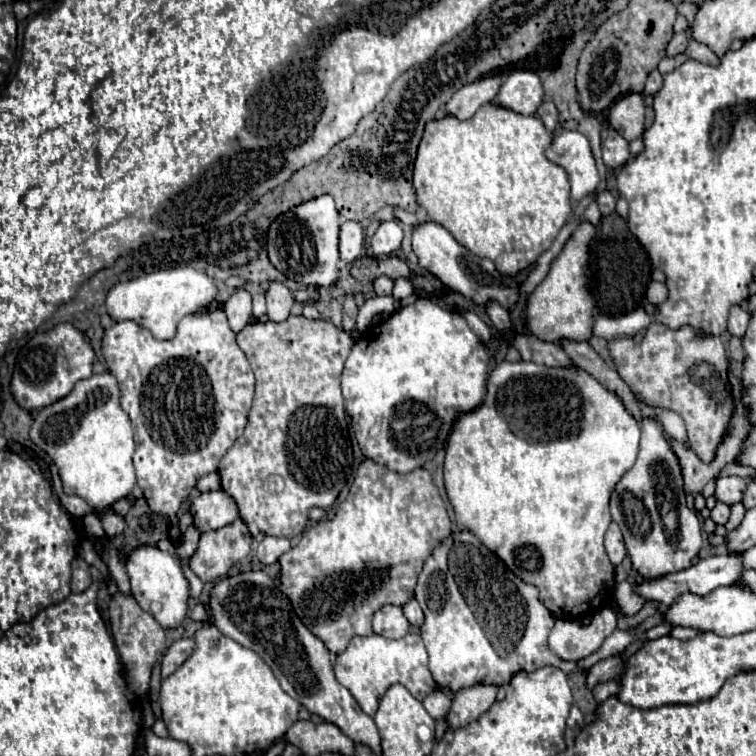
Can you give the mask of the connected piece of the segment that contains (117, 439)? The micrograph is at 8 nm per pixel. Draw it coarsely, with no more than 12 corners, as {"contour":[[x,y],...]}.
{"contour":[[112,373],[36,411],[30,439],[96,511],[136,485]]}

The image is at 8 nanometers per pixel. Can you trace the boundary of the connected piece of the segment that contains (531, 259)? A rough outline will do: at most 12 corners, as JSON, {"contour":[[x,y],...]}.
{"contour":[[538,117],[430,121],[418,203],[514,277],[572,211]]}

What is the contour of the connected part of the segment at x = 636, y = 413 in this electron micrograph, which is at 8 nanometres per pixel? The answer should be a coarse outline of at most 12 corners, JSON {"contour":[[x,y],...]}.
{"contour":[[564,341],[568,357],[642,423],[644,415],[628,385],[588,343]]}

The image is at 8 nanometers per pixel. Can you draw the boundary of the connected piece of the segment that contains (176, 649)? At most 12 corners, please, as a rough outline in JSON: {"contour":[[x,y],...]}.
{"contour":[[192,637],[174,641],[162,659],[162,677],[192,655]]}

